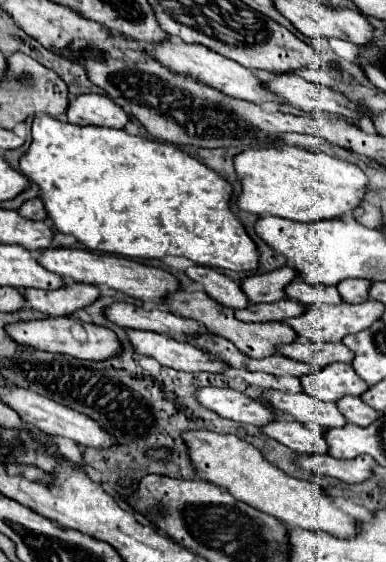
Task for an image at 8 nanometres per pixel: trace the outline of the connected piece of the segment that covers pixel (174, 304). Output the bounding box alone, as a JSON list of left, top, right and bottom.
[164,290,296,358]

